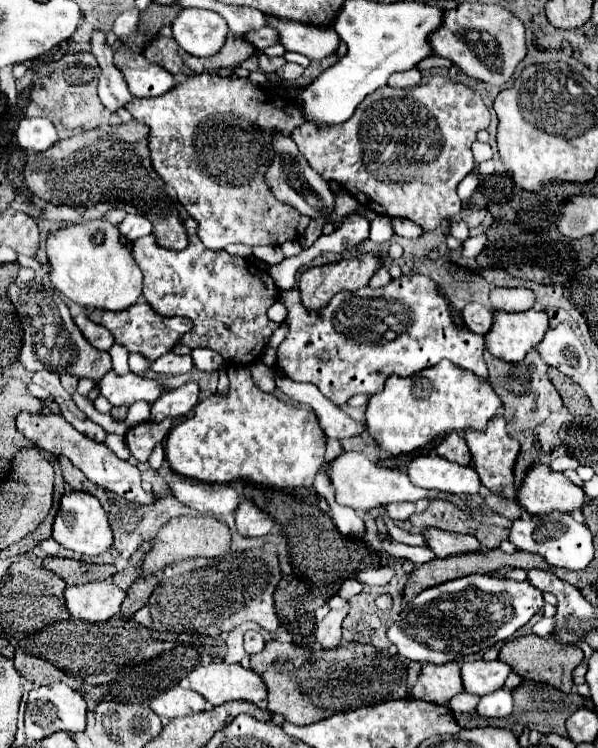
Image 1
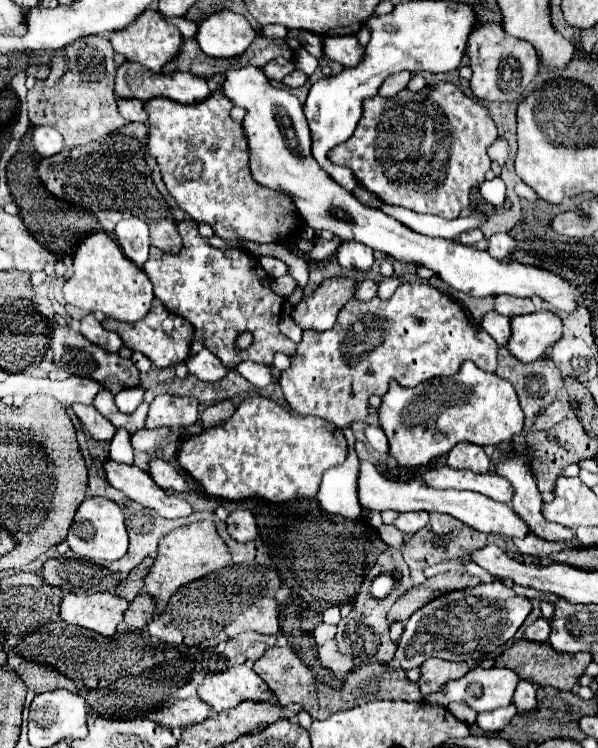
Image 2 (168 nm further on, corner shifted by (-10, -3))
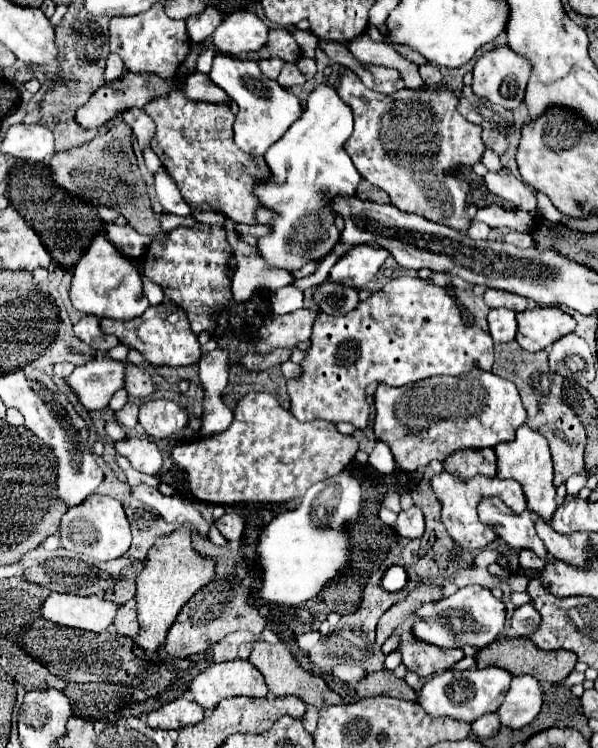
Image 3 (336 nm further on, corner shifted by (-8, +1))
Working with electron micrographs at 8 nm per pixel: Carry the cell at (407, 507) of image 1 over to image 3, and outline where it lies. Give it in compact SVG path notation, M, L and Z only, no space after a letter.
M411 506L409 510L399 512L399 518L395 522L395 532L407 540L413 538L421 538L423 530L425 530L425 520L423 520L423 512L417 506Z

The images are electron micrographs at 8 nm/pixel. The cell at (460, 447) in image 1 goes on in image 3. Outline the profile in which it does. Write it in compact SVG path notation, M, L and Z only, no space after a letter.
M483 448L481 452L473 452L473 450L455 452L453 456L449 456L449 460L443 462L443 466L445 466L445 472L467 480L477 474L493 478L497 474L495 462L497 458L495 458L493 448Z

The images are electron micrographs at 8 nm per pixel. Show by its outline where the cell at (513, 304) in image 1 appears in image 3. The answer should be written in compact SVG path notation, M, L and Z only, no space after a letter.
M493 288L485 292L485 304L489 308L509 308L515 312L523 312L527 308L527 300L523 296L505 290L493 290Z

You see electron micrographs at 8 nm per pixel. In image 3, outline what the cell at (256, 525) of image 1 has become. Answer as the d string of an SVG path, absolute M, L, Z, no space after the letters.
M223 514L215 526L219 528L219 532L231 542L231 540L239 540L243 534L243 518L239 514Z

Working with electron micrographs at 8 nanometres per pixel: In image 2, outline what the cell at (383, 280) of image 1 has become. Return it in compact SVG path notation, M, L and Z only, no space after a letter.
M363 280L359 286L357 286L357 292L355 292L355 298L359 300L371 300L377 296L377 288L379 288L379 282L377 280Z

